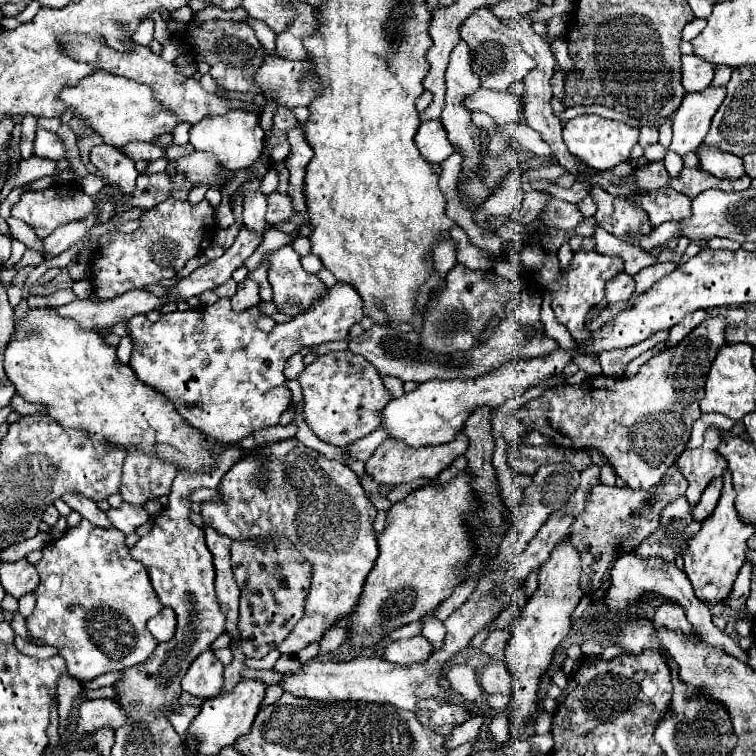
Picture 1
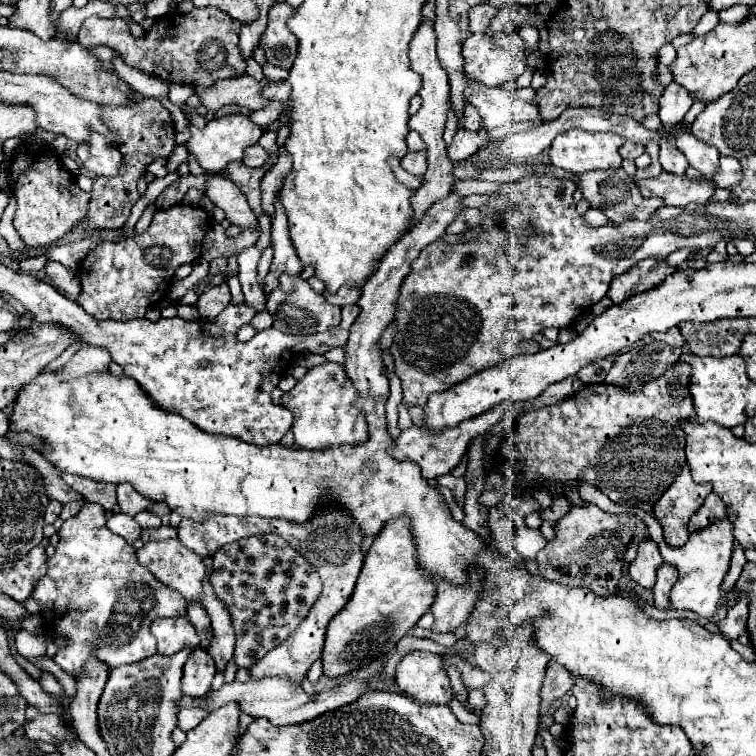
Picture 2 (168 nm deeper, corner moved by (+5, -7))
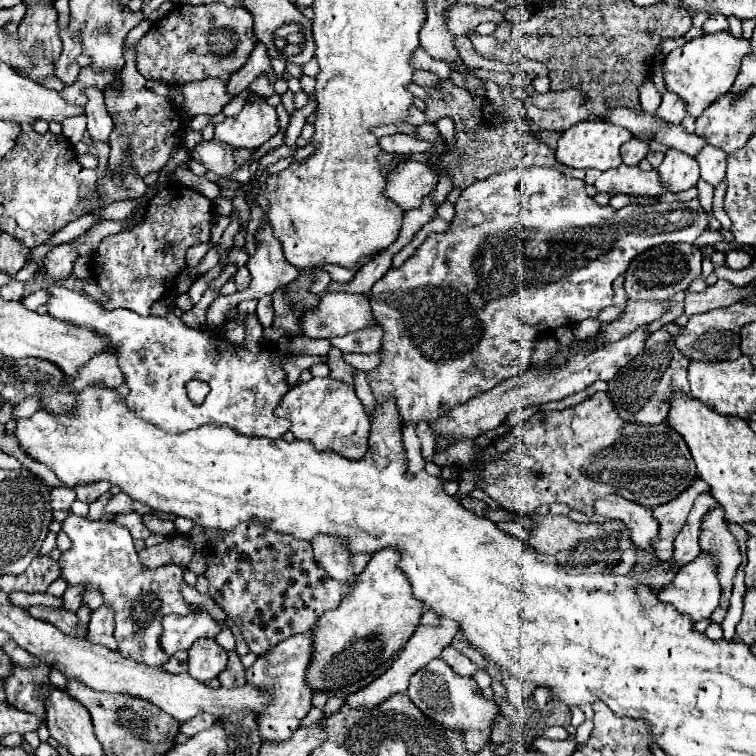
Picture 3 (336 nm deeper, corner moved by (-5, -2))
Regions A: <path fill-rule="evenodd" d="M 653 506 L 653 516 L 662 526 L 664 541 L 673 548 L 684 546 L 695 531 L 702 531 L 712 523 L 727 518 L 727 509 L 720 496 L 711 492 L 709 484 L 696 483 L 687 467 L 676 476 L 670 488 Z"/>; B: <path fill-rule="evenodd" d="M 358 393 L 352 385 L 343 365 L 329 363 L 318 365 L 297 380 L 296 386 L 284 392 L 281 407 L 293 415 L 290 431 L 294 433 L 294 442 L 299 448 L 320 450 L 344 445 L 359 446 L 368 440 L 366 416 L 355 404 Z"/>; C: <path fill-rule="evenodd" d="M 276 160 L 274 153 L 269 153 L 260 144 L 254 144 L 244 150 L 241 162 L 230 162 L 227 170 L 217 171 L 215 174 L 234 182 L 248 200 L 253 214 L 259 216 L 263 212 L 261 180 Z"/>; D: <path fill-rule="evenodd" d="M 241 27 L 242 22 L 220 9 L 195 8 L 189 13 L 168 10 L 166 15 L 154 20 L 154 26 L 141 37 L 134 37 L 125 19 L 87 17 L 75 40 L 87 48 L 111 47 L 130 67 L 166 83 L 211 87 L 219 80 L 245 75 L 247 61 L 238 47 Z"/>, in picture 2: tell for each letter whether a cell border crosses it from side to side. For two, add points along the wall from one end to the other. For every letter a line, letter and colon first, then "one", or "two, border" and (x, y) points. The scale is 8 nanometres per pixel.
A: two, border (710, 491), (687, 522), (687, 529), (691, 533)
B: one
C: two, border (269, 153), (262, 166), (251, 167), (240, 162)
D: one

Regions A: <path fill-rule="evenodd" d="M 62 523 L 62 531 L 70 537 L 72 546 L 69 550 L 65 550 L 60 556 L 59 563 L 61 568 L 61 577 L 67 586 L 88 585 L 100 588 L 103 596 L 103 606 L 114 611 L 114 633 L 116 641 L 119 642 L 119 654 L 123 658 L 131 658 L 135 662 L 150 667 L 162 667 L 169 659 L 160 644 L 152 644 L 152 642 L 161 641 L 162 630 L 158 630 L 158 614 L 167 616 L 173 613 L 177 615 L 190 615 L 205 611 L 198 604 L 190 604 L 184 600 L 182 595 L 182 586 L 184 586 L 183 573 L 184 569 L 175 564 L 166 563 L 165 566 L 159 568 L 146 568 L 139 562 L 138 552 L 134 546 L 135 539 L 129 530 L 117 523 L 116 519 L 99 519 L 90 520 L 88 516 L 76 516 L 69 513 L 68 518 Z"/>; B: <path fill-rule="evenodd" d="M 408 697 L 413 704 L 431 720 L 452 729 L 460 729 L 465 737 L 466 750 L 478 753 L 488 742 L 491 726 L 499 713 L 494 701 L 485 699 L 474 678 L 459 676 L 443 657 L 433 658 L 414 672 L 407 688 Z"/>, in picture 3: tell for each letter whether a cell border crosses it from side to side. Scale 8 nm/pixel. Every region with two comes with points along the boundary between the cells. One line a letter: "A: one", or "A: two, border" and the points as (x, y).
A: one
B: one

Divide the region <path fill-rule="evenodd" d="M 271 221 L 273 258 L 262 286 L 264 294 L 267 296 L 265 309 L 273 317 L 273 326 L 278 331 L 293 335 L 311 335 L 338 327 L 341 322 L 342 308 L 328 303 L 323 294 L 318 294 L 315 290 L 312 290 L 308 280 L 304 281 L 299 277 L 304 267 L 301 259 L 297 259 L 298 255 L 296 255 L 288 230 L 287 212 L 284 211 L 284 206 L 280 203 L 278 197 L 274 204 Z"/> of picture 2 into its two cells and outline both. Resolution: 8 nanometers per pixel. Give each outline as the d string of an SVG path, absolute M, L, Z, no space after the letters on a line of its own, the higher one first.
M278 197L274 204L271 221L273 258L271 267L262 284L266 296L270 296L270 293L280 285L281 275L299 276L303 271L302 269L304 269L301 259L297 259L298 255L296 255L296 250L289 234L287 212L284 211L284 206L280 203Z
M281 275L280 285L270 293L270 296L267 296L265 309L273 317L273 326L278 331L293 335L311 335L329 331L329 329L338 327L341 322L342 308L328 303L323 294L312 290L308 280L304 281L299 276Z

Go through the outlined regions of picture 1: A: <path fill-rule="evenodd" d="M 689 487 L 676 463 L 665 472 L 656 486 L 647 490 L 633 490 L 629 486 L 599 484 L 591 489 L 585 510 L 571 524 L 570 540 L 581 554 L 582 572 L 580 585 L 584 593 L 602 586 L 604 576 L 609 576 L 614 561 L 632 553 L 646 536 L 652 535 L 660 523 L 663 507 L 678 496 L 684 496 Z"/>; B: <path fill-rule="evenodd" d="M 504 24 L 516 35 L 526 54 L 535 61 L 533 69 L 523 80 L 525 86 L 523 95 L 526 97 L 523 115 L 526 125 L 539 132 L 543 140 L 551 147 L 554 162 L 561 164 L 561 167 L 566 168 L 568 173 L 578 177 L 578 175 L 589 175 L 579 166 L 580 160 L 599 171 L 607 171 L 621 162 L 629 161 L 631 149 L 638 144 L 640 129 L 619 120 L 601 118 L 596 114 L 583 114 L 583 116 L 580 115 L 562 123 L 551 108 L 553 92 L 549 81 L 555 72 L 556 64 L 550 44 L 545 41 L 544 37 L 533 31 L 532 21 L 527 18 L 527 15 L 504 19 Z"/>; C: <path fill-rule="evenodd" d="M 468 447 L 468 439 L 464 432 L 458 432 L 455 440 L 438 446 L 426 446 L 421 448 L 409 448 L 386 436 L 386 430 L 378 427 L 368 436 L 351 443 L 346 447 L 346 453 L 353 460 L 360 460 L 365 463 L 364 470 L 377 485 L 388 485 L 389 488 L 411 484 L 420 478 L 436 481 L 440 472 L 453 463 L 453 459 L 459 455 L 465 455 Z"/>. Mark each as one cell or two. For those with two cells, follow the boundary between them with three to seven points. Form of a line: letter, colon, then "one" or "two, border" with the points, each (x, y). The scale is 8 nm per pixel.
A: one
B: two, border (564, 123), (561, 131), (562, 139), (567, 150), (578, 160)
C: two, border (387, 439), (374, 450), (363, 462)

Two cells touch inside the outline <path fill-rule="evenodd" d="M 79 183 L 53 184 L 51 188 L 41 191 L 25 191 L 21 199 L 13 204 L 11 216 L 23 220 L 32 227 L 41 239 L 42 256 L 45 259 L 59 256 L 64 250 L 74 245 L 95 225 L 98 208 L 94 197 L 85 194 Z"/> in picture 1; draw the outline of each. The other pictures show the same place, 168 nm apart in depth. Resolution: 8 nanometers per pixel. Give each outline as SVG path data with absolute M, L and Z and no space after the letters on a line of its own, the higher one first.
M79 183L75 184L53 184L51 188L41 191L25 191L21 199L13 204L11 216L23 220L32 227L39 239L49 236L53 231L64 224L85 220L86 216L93 213L96 208L94 197L85 194Z
M96 207L90 216L85 217L85 220L76 220L76 222L64 224L49 236L42 238L42 256L45 259L59 256L64 250L67 250L89 233L89 230L95 225L97 217L98 208Z

